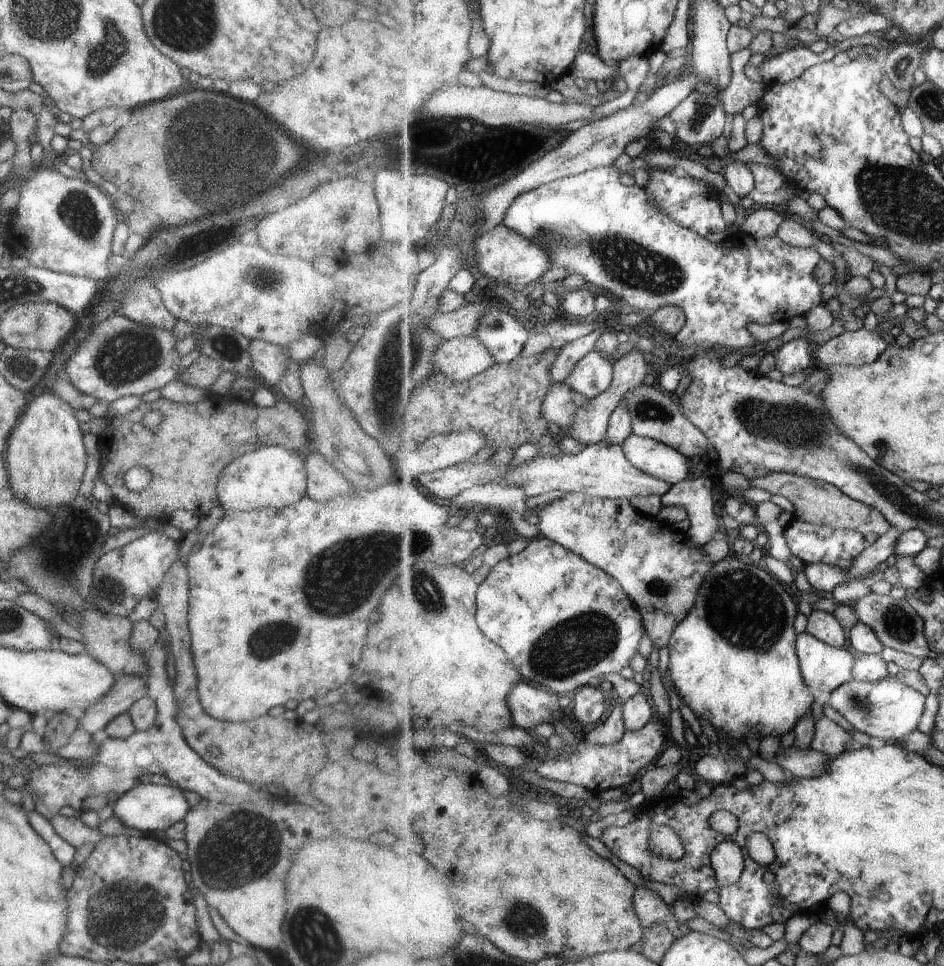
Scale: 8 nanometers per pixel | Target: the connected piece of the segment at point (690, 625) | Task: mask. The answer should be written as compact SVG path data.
M733 555L719 561L714 566L714 570L711 571L706 583L703 584L702 590L699 591L695 606L691 609L690 614L687 615L687 618L675 627L670 638L670 643L667 646L669 650L669 669L667 672L669 673L679 698L693 710L697 720L698 718L708 720L714 729L720 728L720 732L725 734L728 738L743 743L745 742L744 739L752 730L756 731L761 739L764 736L781 738L785 736L785 734L789 734L789 732L794 732L796 725L804 717L811 715L811 712L813 712L813 704L815 704L815 698L817 696L815 696L814 692L807 686L797 653L798 634L795 634L795 626L793 626L793 622L795 622L795 618L797 618L797 612L799 612L799 608L797 608L795 600L791 598L791 594L789 594L783 586L779 586L779 582L777 582L777 580L773 578L773 575L769 574L769 571L761 564L744 564L739 557Z

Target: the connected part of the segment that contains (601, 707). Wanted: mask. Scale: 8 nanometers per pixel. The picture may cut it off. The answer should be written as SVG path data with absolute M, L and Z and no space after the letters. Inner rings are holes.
M585 685L576 691L570 709L581 723L595 725L603 722L609 703L610 698L605 698L601 687Z

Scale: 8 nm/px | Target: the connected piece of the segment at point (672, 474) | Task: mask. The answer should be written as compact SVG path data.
M631 434L622 447L627 458L644 473L672 485L691 478L694 467L690 458L671 445Z

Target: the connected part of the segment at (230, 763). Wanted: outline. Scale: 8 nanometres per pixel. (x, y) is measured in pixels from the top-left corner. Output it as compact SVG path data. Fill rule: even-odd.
M177 557L163 573L160 585L153 594L164 614L163 628L168 636L168 650L173 656L175 683L172 684L177 710L175 720L183 740L209 766L221 774L256 783L278 784L287 792L286 798L310 806L320 813L327 810L309 790L311 777L327 763L326 748L321 742L321 733L299 718L286 720L282 715L264 715L241 722L225 722L205 714L196 695L196 672L190 651L190 638L186 625L188 603L188 578L185 563Z

